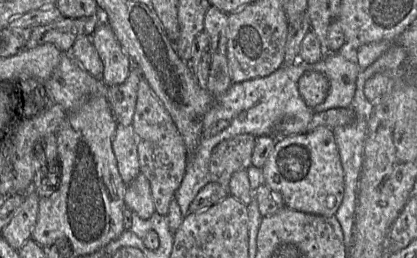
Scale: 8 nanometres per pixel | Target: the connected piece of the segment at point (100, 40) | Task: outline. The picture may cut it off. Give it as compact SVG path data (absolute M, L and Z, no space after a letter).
M102 20L89 37L103 62L102 82L107 87L122 84L134 64L122 49L110 25Z

